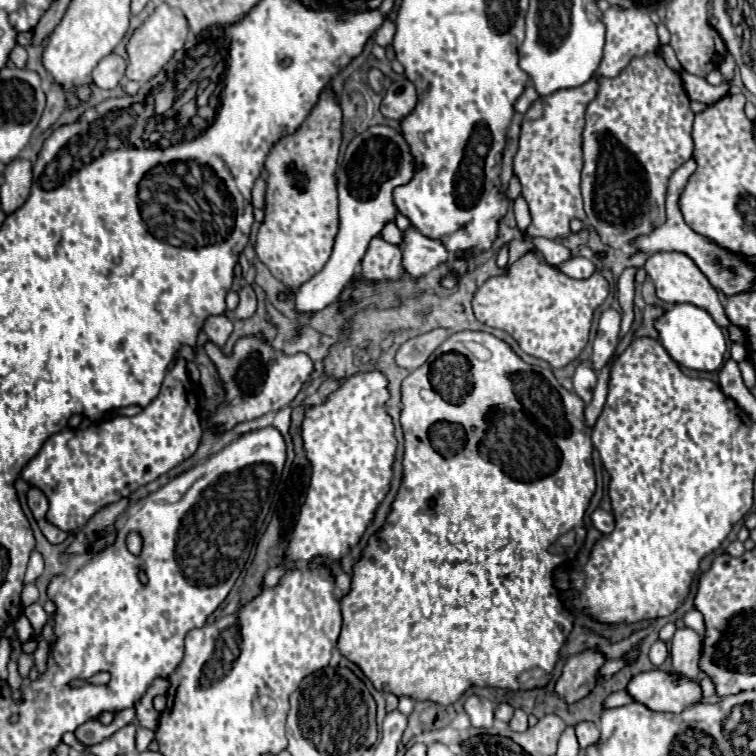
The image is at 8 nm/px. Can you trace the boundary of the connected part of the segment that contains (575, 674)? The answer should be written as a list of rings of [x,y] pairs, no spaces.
[[[592,649],[568,657],[562,675],[554,685],[554,691],[566,703],[576,703],[584,699],[594,689],[596,675],[602,665],[604,665],[604,657]]]

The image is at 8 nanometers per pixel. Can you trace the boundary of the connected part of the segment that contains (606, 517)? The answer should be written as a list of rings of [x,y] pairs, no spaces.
[[[596,509],[596,511],[590,515],[590,519],[592,519],[594,527],[596,527],[600,533],[604,533],[604,535],[612,533],[612,529],[614,529],[614,517],[612,517],[608,511]]]

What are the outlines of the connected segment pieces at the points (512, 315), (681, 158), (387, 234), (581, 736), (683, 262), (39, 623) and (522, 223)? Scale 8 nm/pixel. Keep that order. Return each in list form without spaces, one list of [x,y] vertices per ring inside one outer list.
[[[528,251],[508,265],[502,275],[490,277],[476,291],[472,307],[478,321],[506,331],[524,353],[544,359],[558,369],[578,359],[588,344],[594,311],[608,297],[608,289],[610,285],[600,271],[578,281],[550,267],[538,251]]]
[[[646,53],[628,63],[614,79],[600,79],[598,95],[586,109],[584,127],[584,169],[582,169],[582,199],[588,223],[596,229],[604,245],[620,249],[640,235],[652,233],[666,221],[666,187],[670,175],[684,165],[694,153],[692,145],[690,99],[684,91],[680,73],[672,71],[660,53]]]
[[[390,221],[388,225],[384,225],[384,233],[380,233],[380,237],[392,245],[400,245],[402,243],[402,231]]]
[[[584,721],[584,723],[576,725],[576,737],[578,737],[580,747],[588,747],[588,745],[594,745],[600,739],[600,729],[594,723]]]
[[[654,253],[654,255],[648,257],[644,269],[652,277],[652,281],[656,285],[656,295],[662,301],[666,301],[666,303],[692,303],[692,305],[698,305],[698,307],[706,309],[720,327],[730,325],[716,289],[710,285],[706,275],[696,267],[696,263],[688,255],[684,255],[684,253]]]
[[[32,603],[32,605],[28,605],[28,607],[24,609],[24,615],[28,617],[28,621],[30,621],[34,633],[40,635],[40,633],[42,633],[42,627],[44,627],[49,620],[46,611],[42,609],[42,605],[40,603]]]
[[[520,195],[516,201],[514,201],[514,213],[516,213],[516,223],[522,231],[526,231],[528,223],[530,223],[530,211],[528,211],[528,203],[524,201],[524,197]]]

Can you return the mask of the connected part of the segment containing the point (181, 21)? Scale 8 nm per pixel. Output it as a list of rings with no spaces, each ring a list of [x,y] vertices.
[[[160,3],[154,13],[132,33],[126,45],[128,53],[128,65],[126,65],[126,77],[138,83],[146,83],[150,77],[154,77],[170,59],[172,55],[184,47],[184,41],[188,37],[188,21],[180,9],[170,7],[168,3]]]

